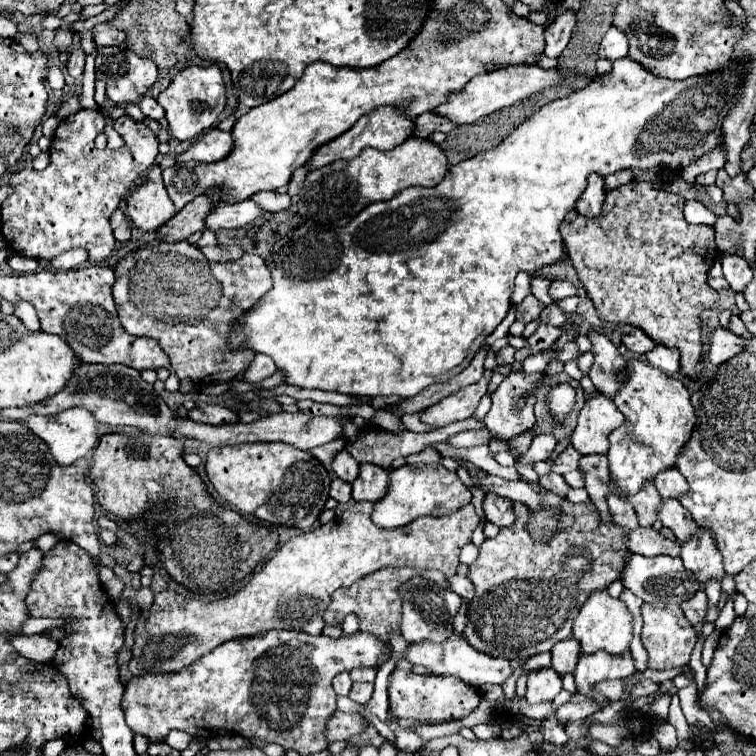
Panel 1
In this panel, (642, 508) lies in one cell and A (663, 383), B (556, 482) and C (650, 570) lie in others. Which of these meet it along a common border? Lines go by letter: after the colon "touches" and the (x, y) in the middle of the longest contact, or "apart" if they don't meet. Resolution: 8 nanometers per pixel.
A: touches (639, 491)
B: apart
C: apart

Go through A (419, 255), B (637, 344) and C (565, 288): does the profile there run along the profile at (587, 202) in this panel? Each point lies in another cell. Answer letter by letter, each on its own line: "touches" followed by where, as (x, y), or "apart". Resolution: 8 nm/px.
A: touches (586, 186)
B: apart
C: apart

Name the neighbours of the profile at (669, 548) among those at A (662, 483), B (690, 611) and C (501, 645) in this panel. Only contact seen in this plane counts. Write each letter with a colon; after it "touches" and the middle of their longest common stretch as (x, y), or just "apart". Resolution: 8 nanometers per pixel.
A: apart
B: apart
C: touches (626, 541)

